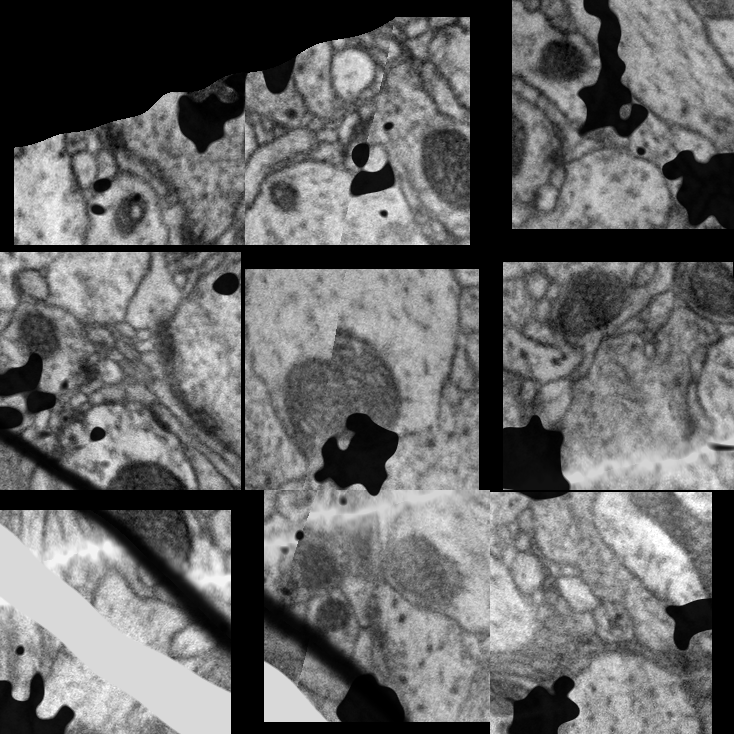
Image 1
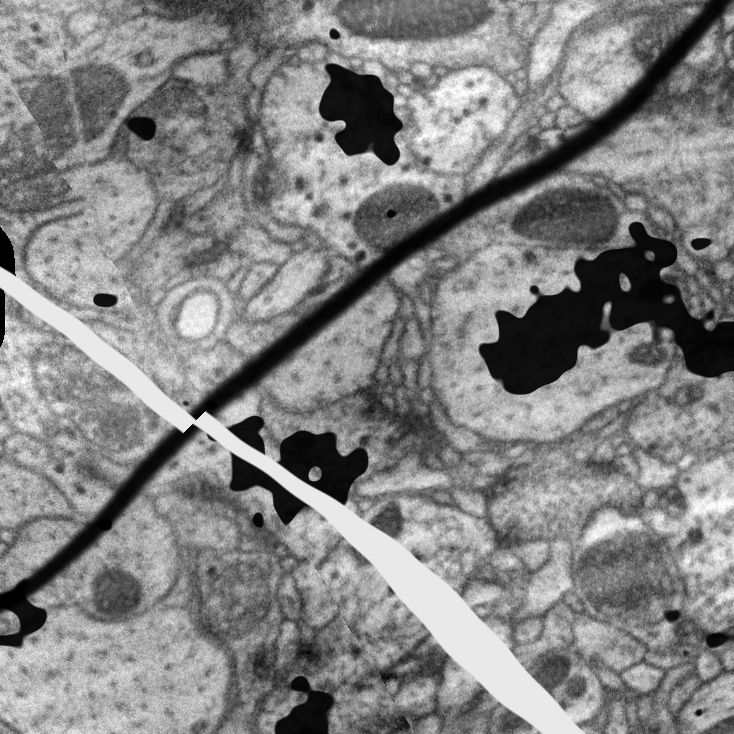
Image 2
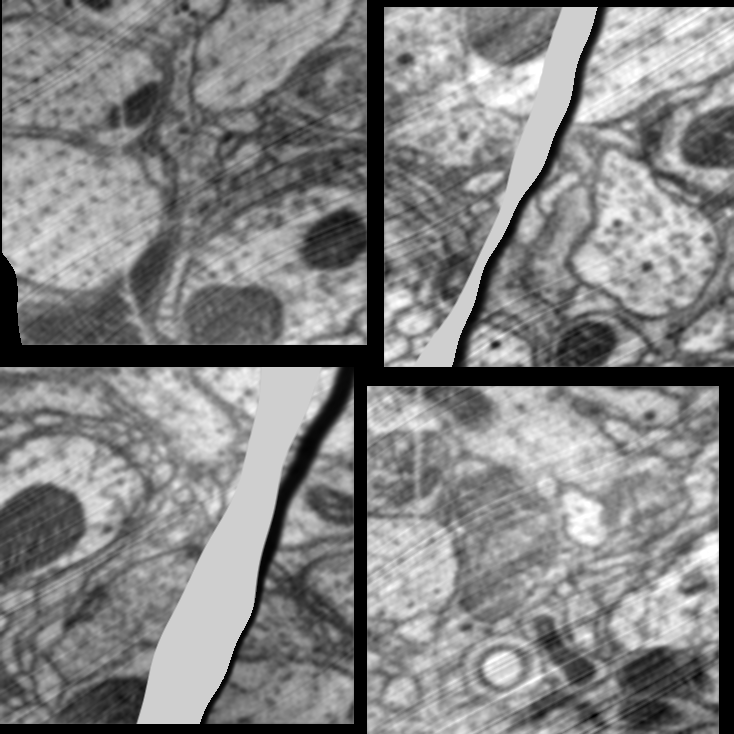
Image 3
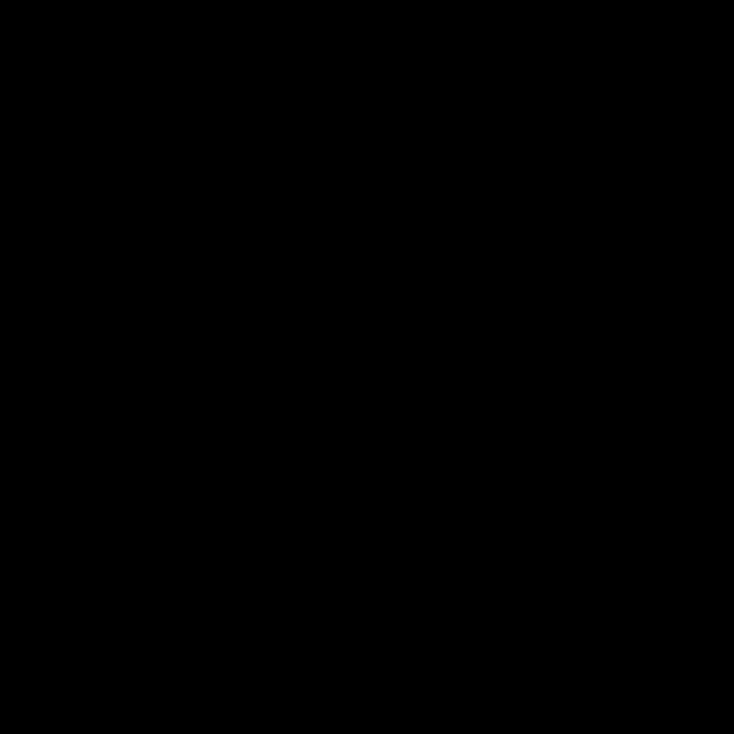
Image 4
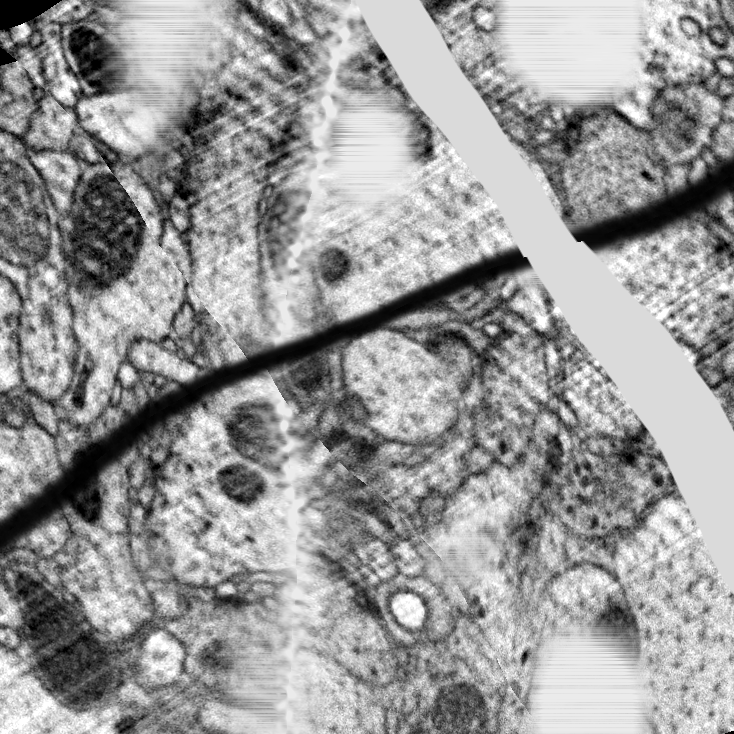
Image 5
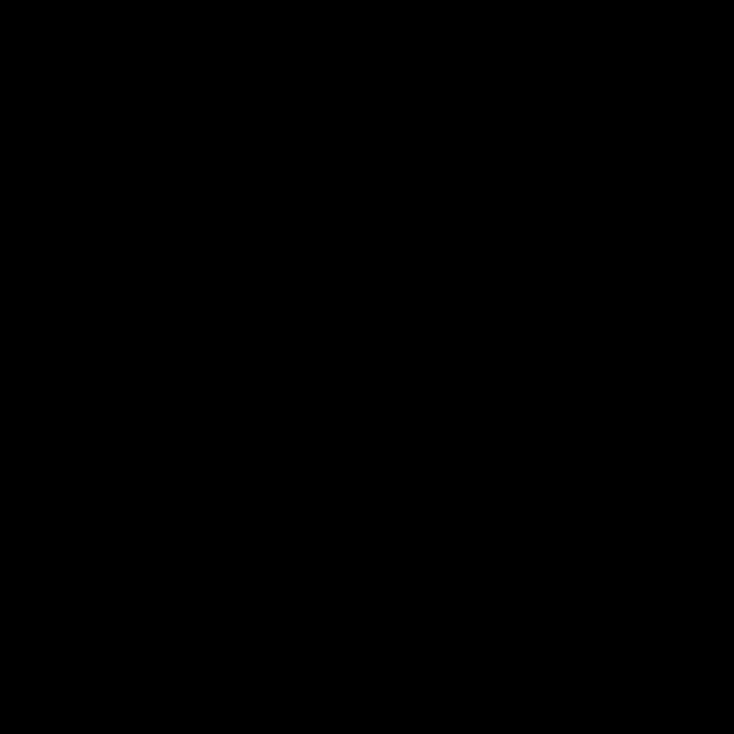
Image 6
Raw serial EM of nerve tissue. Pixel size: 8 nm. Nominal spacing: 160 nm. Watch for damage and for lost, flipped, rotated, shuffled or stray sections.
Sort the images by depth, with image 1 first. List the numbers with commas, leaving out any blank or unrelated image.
1, 3, 2, 5

